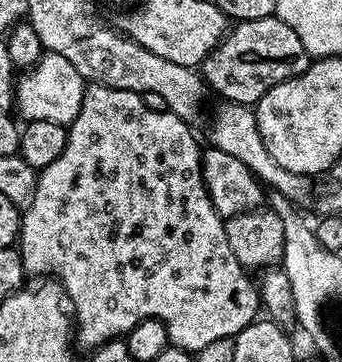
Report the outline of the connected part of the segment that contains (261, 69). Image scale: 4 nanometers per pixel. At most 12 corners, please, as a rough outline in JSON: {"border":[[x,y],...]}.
{"border":[[278,16],[239,21],[200,66],[226,103],[257,105],[311,63]]}

